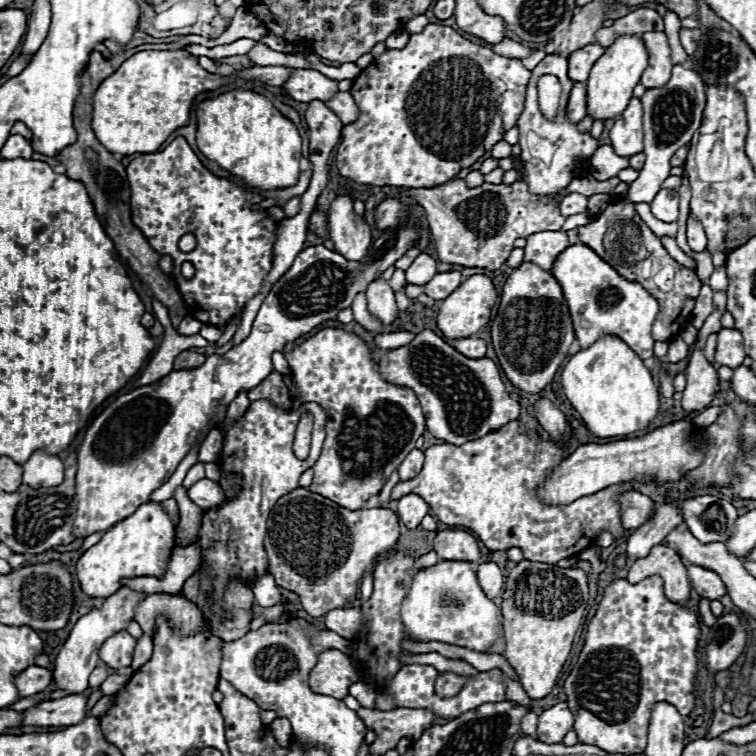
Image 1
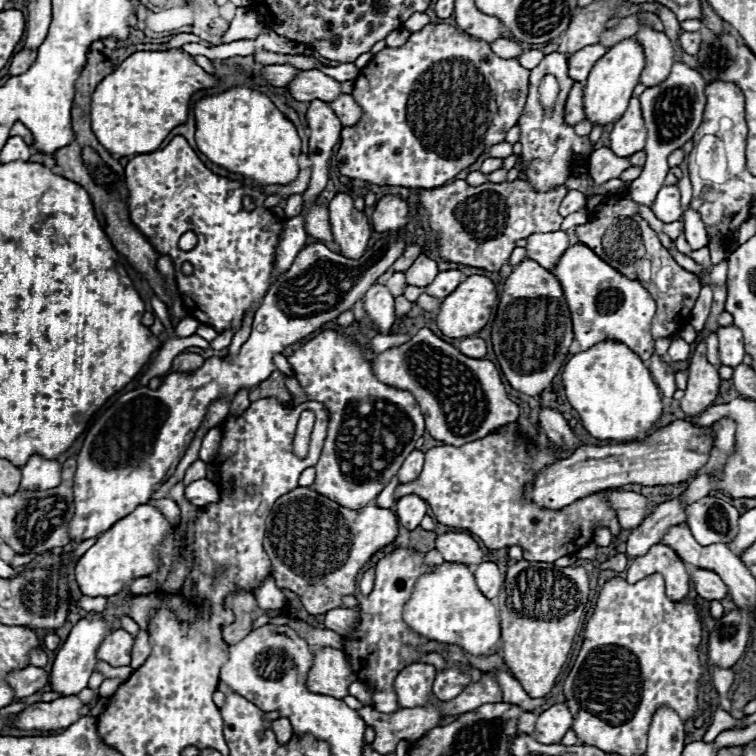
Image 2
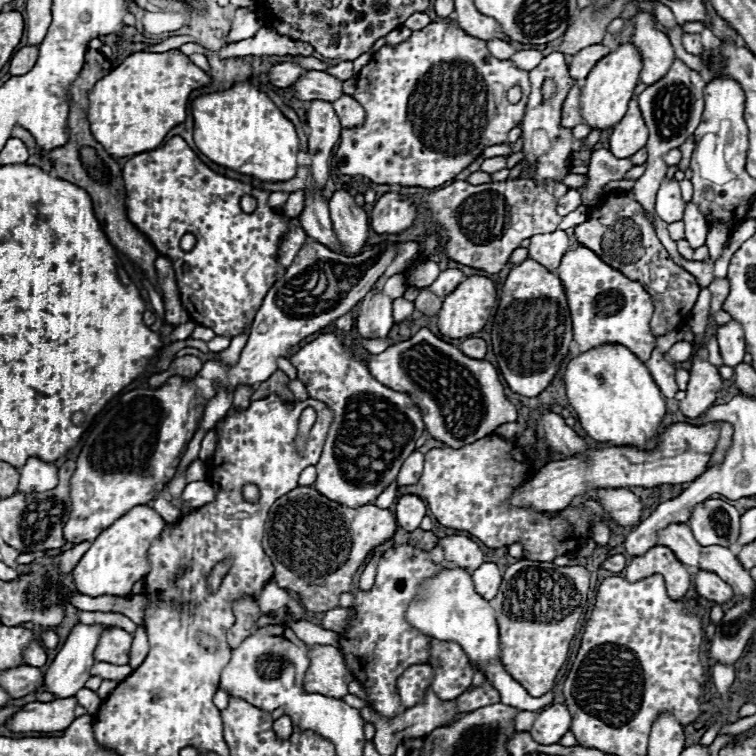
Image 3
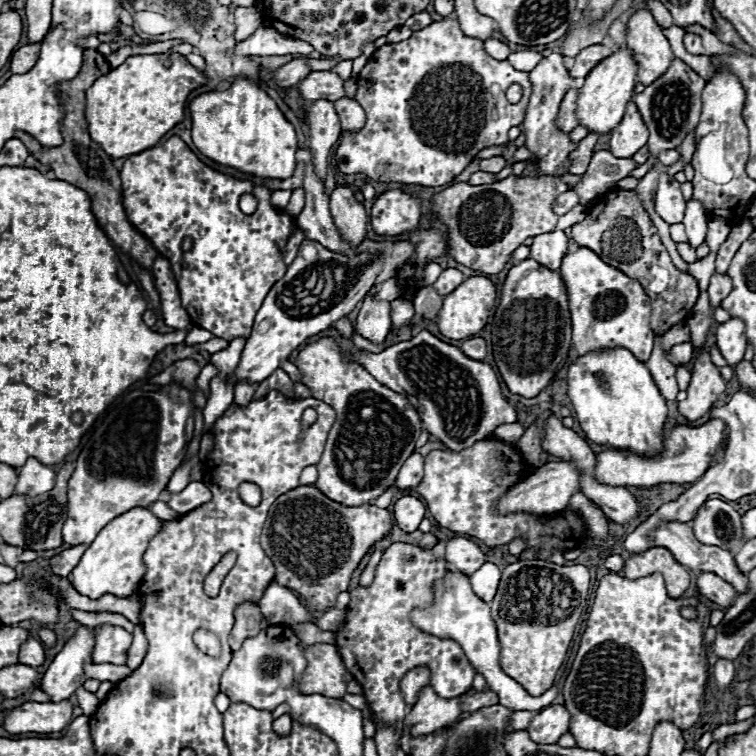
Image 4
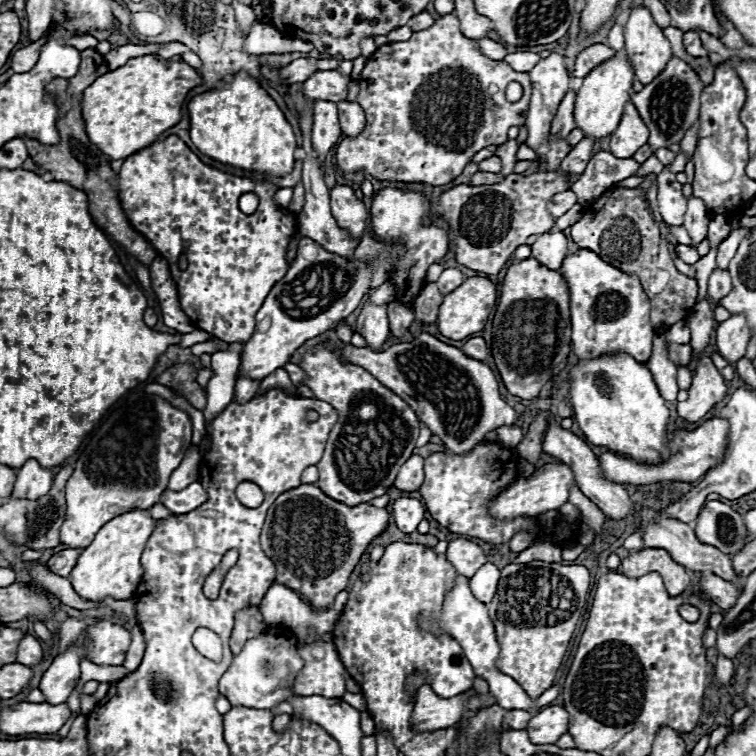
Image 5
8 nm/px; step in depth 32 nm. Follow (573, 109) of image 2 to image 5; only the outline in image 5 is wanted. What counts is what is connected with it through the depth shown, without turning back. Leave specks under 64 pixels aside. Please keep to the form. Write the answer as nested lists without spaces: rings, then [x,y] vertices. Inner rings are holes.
[[[568,92],[564,96],[564,100],[562,100],[562,104],[560,104],[560,108],[558,108],[556,116],[554,116],[554,120],[552,120],[550,136],[556,134],[560,138],[566,138],[576,128],[576,122],[574,122],[574,116],[572,116],[572,112],[574,112],[574,98],[576,98],[574,92]]]

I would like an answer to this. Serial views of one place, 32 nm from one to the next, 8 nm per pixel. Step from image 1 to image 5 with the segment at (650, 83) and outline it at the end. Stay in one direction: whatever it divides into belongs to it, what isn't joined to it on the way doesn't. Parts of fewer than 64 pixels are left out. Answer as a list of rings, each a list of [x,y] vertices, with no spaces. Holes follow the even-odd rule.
[[[632,6],[628,22],[624,26],[624,50],[634,68],[636,78],[642,84],[648,84],[666,68],[672,50],[668,38],[662,34],[662,28],[650,16],[650,10],[644,6]]]

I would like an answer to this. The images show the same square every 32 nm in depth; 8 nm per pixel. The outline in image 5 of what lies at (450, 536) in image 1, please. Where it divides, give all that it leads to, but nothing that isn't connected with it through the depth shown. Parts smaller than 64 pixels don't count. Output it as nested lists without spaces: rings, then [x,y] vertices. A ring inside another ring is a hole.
[[[456,538],[448,542],[446,558],[452,562],[456,572],[466,578],[474,576],[474,572],[478,572],[478,568],[482,568],[482,564],[488,562],[484,550],[476,542],[470,542],[466,538]]]

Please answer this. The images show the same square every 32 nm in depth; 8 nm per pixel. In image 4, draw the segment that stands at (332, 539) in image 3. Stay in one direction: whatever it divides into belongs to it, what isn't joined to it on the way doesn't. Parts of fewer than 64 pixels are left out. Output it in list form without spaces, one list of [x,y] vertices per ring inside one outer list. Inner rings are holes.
[[[298,486],[282,494],[270,508],[262,548],[276,566],[274,582],[298,592],[310,610],[328,610],[336,604],[336,596],[348,590],[350,576],[370,546],[382,540],[390,528],[392,514],[384,508],[342,506],[314,486]]]

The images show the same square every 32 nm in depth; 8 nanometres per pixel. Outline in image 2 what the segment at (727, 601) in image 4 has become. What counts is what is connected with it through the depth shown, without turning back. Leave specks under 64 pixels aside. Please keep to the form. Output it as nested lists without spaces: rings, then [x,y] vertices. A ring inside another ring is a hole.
[[[696,568],[692,570],[692,582],[694,582],[694,588],[696,592],[706,598],[706,600],[718,600],[722,602],[724,598],[728,598],[730,594],[730,588],[720,580],[718,574],[710,572],[710,570],[702,570],[702,568]]]

